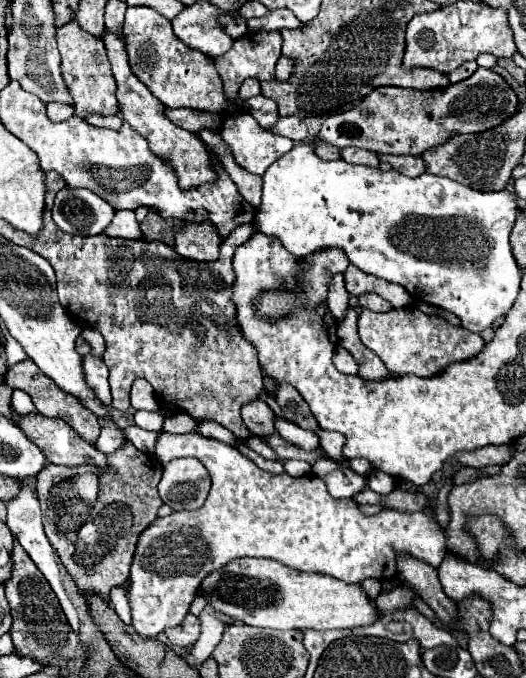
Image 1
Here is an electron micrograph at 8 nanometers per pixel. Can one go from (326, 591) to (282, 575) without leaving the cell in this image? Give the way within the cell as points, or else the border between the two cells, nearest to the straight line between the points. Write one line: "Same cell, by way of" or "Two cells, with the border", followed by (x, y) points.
Same cell, by way of (321, 588)

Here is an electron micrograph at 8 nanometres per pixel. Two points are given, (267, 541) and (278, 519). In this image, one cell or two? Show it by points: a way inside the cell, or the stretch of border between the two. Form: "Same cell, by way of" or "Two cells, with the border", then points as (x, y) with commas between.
Same cell, by way of (274, 540)

